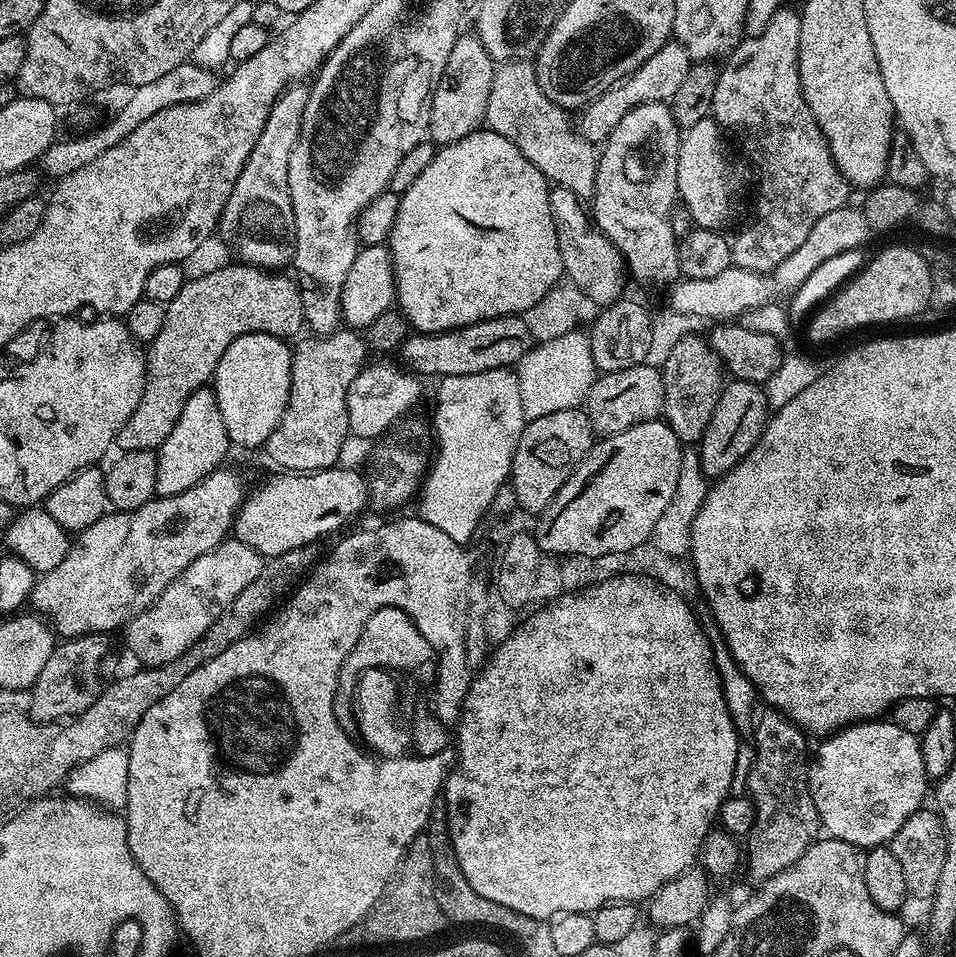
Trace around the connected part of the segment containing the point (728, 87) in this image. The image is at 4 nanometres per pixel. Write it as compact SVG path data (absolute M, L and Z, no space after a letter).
M785 6L766 22L766 30L757 36L748 36L728 53L719 69L720 77L714 90L711 119L725 133L733 132L740 139L750 163L756 167L756 213L752 221L735 237L731 237L732 264L751 272L772 272L778 262L783 262L802 246L806 234L810 234L814 222L849 203L848 179L838 170L828 149L826 138L806 106L800 81L800 12Z

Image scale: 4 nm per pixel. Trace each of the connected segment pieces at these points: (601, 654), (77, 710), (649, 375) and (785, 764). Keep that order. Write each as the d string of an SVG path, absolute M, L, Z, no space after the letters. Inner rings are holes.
M640 576L637 580L612 580L612 584L598 582L592 584L592 592L580 592L580 596L567 596L565 600L552 603L552 608L548 608L548 612L540 612L540 616L536 616L536 620L528 620L528 624L524 624L524 628L520 628L520 632L516 632L516 636L511 636L506 642L495 645L494 651L489 655L484 667L472 677L472 684L464 699L464 708L460 712L458 727L454 732L455 763L447 780L444 781L442 789L442 799L448 804L449 838L452 840L454 854L457 855L458 866L462 868L462 874L465 875L466 881L473 887L475 893L480 894L482 898L498 902L499 905L508 906L518 914L530 915L534 919L544 922L565 912L591 914L597 908L605 908L606 905L617 902L622 904L647 902L652 899L652 895L659 888L666 886L666 882L678 878L686 869L697 863L705 837L713 830L720 815L720 807L733 791L732 775L736 772L736 759L740 756L741 737L726 710L726 698L722 694L720 676L716 673L712 657L712 641L705 634L703 623L699 619L696 621L692 607L693 605L689 601L648 577Z
M104 634L74 636L57 643L54 654L46 661L42 674L38 674L30 691L32 707L30 715L41 724L68 722L81 716L100 697L100 671L104 668L104 659L108 656L109 637Z
M645 362L630 366L629 369L605 372L593 380L586 397L586 411L597 437L622 434L622 430L630 430L630 426L661 419L664 410L664 378L659 367L651 368L650 365Z
M764 710L757 715L755 736L756 757L748 772L746 792L756 811L756 824L746 837L746 868L748 864L749 874L763 882L794 866L821 835L822 825L808 785L810 744L808 748L805 733L782 713Z

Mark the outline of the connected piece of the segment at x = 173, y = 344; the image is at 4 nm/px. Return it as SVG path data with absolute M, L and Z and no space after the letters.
M235 263L225 268L216 268L205 276L196 276L193 280L192 277L185 279L182 290L178 290L178 294L165 307L162 330L158 330L158 338L154 338L146 348L146 378L142 398L122 430L118 430L115 443L117 449L124 452L151 452L160 448L162 442L166 442L170 430L174 430L174 422L178 422L178 414L182 414L186 398L211 381L222 354L226 354L226 346L230 346L234 338L247 332L265 332L271 336L292 338L299 328L305 327L300 290L291 275L269 274L265 269L256 268L252 264Z

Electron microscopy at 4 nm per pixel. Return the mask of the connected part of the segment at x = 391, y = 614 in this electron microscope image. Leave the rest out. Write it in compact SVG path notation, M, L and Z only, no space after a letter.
M382 607L375 611L362 628L362 633L356 639L355 645L345 656L345 674L342 683L337 685L336 697L333 699L334 714L340 726L353 726L351 713L351 689L356 676L364 668L373 665L392 665L393 667L418 666L426 668L435 663L438 656L436 646L427 641L426 636L418 630L409 614L400 607Z

